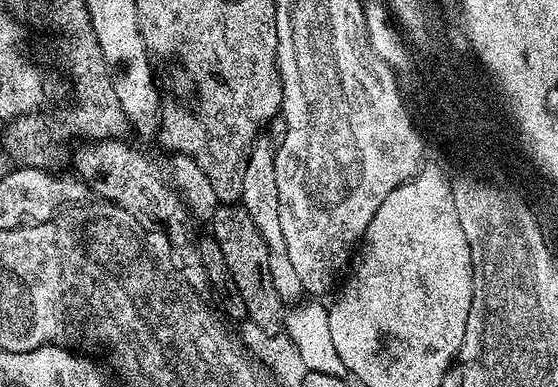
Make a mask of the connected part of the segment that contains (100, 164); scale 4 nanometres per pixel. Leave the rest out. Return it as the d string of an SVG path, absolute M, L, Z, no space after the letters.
M124 139L93 141L83 147L85 149L76 157L75 172L80 180L87 184L95 196L96 193L100 196L97 198L125 209L145 234L148 232L156 237L164 237L165 247L172 252L171 272L197 295L209 292L208 276L200 258L198 237L192 234L190 214L179 194L163 176L160 178L156 174L151 159L127 145Z

